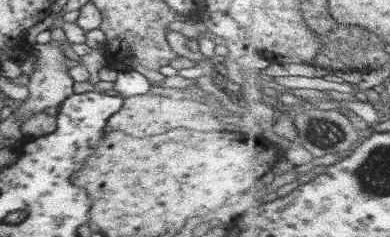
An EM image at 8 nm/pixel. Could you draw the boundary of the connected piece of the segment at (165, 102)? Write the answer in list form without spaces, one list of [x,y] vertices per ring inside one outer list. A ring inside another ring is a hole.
[[[146,93],[145,95],[131,96],[124,99],[122,107],[108,118],[108,127],[116,132],[122,132],[125,135],[132,135],[134,137],[144,137],[150,135],[158,135],[166,133],[174,128],[188,128],[196,131],[206,131],[210,127],[218,127],[216,121],[215,111],[212,107],[188,99],[172,99],[170,97],[161,97],[153,93]]]

